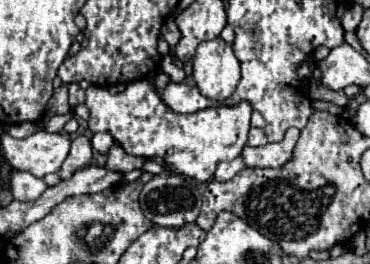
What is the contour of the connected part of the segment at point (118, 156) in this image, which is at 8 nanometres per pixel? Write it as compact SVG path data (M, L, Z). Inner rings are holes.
M114 143L108 151L108 161L106 161L106 167L108 169L114 169L114 171L120 171L120 173L128 173L132 169L140 169L146 161L156 161L160 163L162 167L168 169L166 161L162 157L136 157L136 155L128 155L120 143Z

